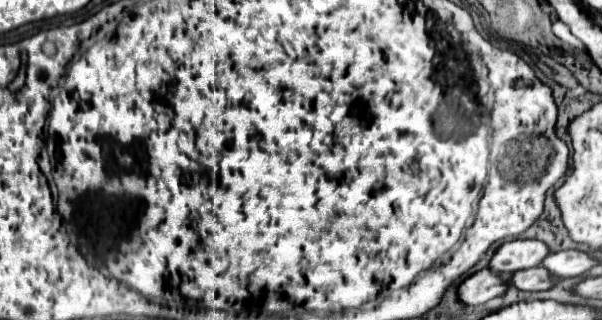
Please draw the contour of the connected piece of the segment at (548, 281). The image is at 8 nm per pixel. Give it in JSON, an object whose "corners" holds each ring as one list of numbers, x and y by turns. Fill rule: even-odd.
{"corners":[[534,266,522,272,514,272,514,276,510,278,510,284,520,290,548,290,556,282,554,282,554,276,544,266]]}

